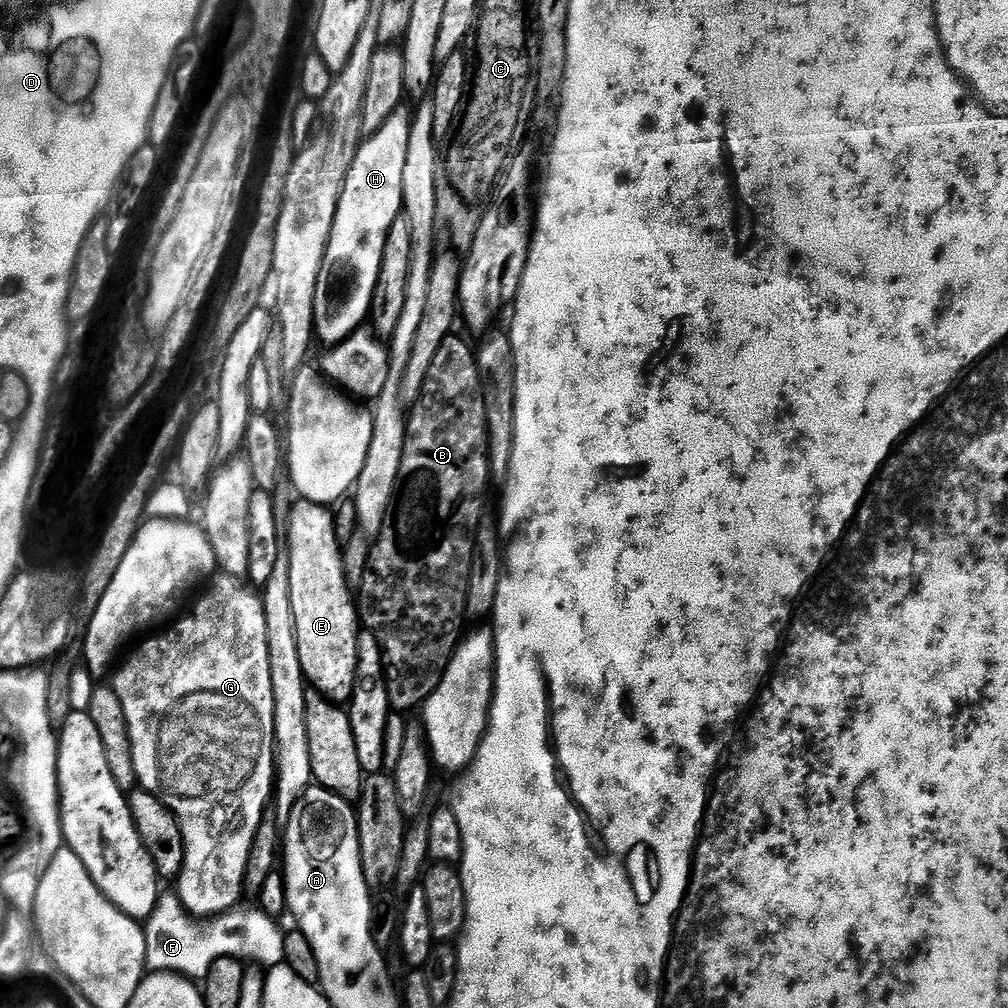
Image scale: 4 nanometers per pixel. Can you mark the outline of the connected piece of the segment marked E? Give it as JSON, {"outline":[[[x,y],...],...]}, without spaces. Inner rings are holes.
{"outline":[[[300,498],[293,506],[286,524],[286,555],[290,570],[290,610],[294,612],[294,630],[298,642],[298,658],[302,662],[305,681],[327,700],[341,706],[352,698],[356,684],[356,637],[358,635],[358,608],[349,595],[343,574],[342,546],[336,540],[336,521],[323,504],[311,504]]]}

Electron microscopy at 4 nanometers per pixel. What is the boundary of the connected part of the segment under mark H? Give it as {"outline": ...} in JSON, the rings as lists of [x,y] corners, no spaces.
{"outline":[[[407,107],[394,110],[379,130],[356,149],[356,157],[346,174],[314,294],[314,332],[325,340],[325,345],[342,343],[363,325],[360,324],[363,320],[365,323],[372,311],[386,234],[390,234],[390,226],[394,226],[404,206],[402,169],[406,167],[411,129]]]}

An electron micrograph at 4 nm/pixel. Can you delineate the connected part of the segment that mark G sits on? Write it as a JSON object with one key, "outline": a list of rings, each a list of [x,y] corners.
{"outline":[[[216,574],[211,577],[210,583],[212,585],[208,588],[208,593],[197,602],[192,608],[192,613],[189,616],[184,616],[181,618],[177,624],[169,623],[168,629],[165,632],[160,632],[157,636],[149,635],[147,638],[149,640],[141,639],[136,649],[129,654],[124,660],[124,665],[117,670],[112,676],[112,681],[110,681],[110,687],[114,694],[118,696],[118,702],[122,704],[122,714],[126,720],[126,726],[128,727],[128,734],[130,736],[130,746],[132,747],[132,757],[134,758],[134,770],[136,771],[136,778],[139,787],[145,792],[153,792],[154,795],[160,797],[164,801],[164,805],[171,810],[174,815],[176,815],[176,821],[178,826],[182,830],[182,838],[184,839],[184,865],[180,871],[178,877],[178,885],[180,884],[180,889],[178,889],[178,895],[180,898],[180,903],[184,905],[185,911],[196,918],[215,918],[217,916],[222,916],[233,911],[232,908],[240,900],[240,895],[245,895],[246,889],[244,887],[244,879],[246,878],[246,870],[248,869],[248,863],[250,862],[250,852],[254,846],[254,838],[258,834],[260,829],[260,824],[266,819],[267,810],[270,808],[270,801],[274,796],[274,781],[276,779],[276,735],[274,734],[274,690],[272,689],[272,683],[270,682],[270,650],[268,649],[268,643],[266,642],[266,614],[264,613],[264,602],[259,595],[256,596],[251,592],[253,589],[249,587],[247,583],[241,582],[235,576],[229,576],[227,574]]]}

